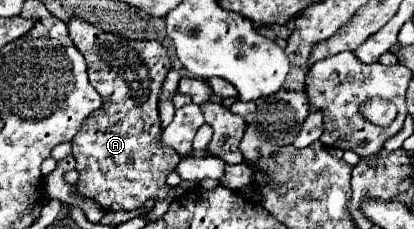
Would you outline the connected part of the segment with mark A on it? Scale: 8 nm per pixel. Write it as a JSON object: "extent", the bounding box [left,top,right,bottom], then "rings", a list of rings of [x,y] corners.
{"extent":[68,17,180,211],"rings":[[[80,17],[68,21],[68,31],[74,47],[78,47],[86,59],[90,83],[104,101],[72,139],[78,193],[96,201],[104,211],[134,211],[142,207],[146,199],[162,201],[172,189],[166,185],[166,177],[180,161],[180,155],[172,147],[158,143],[162,137],[158,95],[172,67],[166,47],[158,41],[132,41],[100,31],[100,27]]]}

